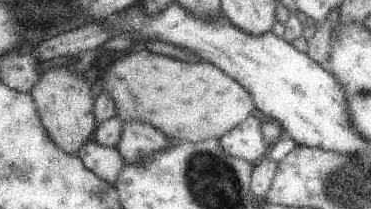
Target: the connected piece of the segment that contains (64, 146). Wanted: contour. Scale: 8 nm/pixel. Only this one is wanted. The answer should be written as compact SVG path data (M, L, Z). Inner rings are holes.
M57 62L48 64L39 80L30 88L29 96L36 106L36 115L51 142L64 153L75 154L84 143L91 139L95 119L91 109L93 99L83 76L74 74Z

